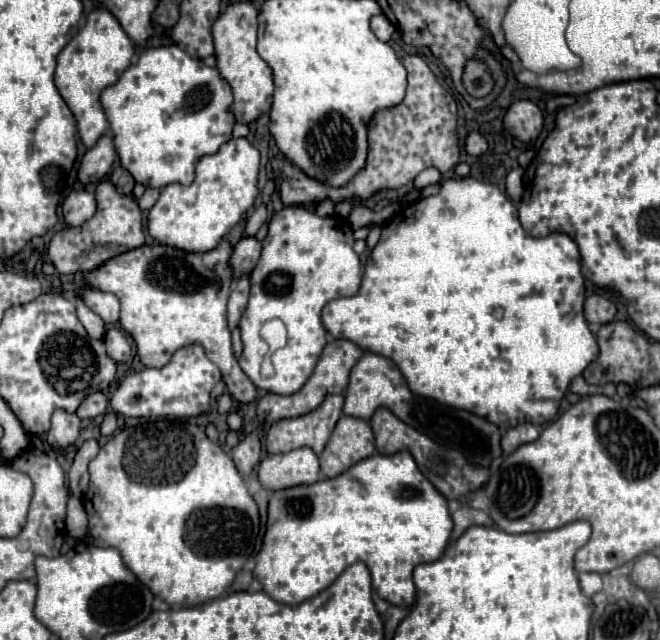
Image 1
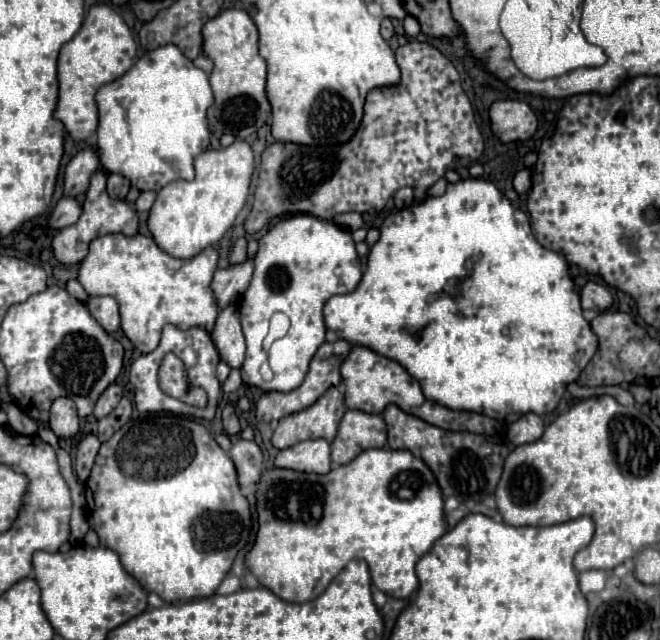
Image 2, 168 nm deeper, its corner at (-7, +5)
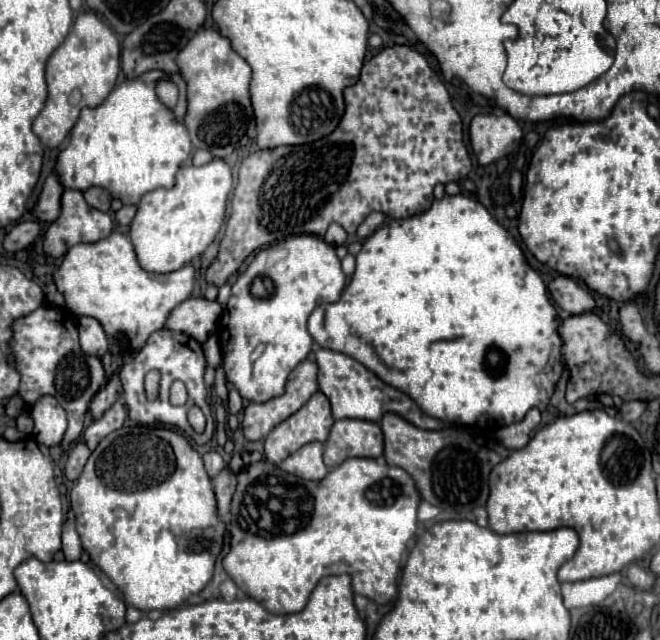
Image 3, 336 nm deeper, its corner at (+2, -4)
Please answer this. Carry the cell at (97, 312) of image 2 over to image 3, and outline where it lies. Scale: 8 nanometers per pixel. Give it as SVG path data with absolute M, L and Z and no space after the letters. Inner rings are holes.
M77 317L77 329L79 329L79 343L85 353L103 357L103 353L109 350L108 337L97 319Z

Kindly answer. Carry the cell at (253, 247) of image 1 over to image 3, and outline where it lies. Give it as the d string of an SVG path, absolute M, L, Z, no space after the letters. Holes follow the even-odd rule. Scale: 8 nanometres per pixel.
M189 297L171 311L165 327L187 333L189 337L195 337L199 343L203 343L207 335L219 327L221 313L223 307L217 301L207 301L205 297Z

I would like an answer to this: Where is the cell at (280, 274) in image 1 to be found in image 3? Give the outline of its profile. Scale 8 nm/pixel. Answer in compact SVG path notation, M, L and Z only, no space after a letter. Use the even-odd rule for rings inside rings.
M295 235L257 251L247 271L237 277L231 297L221 317L219 339L223 345L227 379L239 389L241 397L253 403L269 401L283 393L287 377L295 365L311 353L313 339L307 331L311 311L321 303L333 303L341 297L345 273L333 245L317 235ZM267 341L265 353L255 361L251 373L249 355L255 343Z

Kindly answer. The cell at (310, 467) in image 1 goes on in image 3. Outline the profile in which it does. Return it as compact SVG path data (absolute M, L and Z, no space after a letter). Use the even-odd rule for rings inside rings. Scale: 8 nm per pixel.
M307 443L285 461L279 463L285 473L297 475L301 479L319 481L327 475L327 467L323 463L323 445L321 443Z

